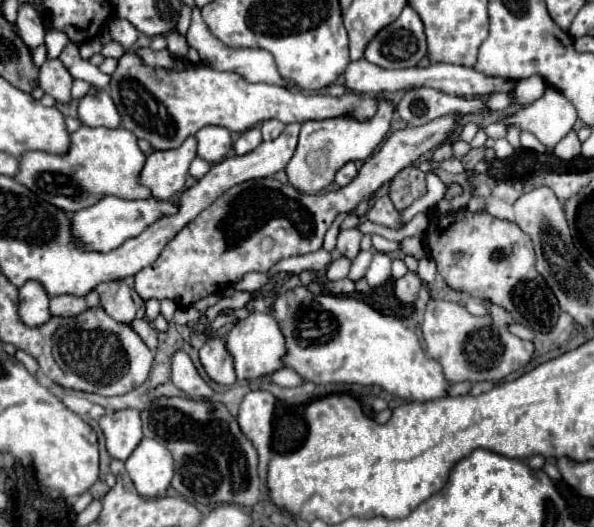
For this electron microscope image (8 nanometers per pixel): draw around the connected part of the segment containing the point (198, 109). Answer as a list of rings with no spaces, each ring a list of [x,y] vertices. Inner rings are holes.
[[[125,52],[115,72],[111,74],[109,94],[121,114],[121,126],[131,130],[137,138],[147,140],[153,150],[179,148],[187,136],[199,132],[199,128],[215,124],[231,132],[245,132],[257,122],[277,118],[285,124],[327,120],[349,116],[359,122],[369,120],[377,112],[377,98],[345,92],[339,98],[323,94],[303,94],[273,84],[251,84],[235,72],[215,72],[207,66],[167,70],[159,66],[147,66],[137,52]]]

